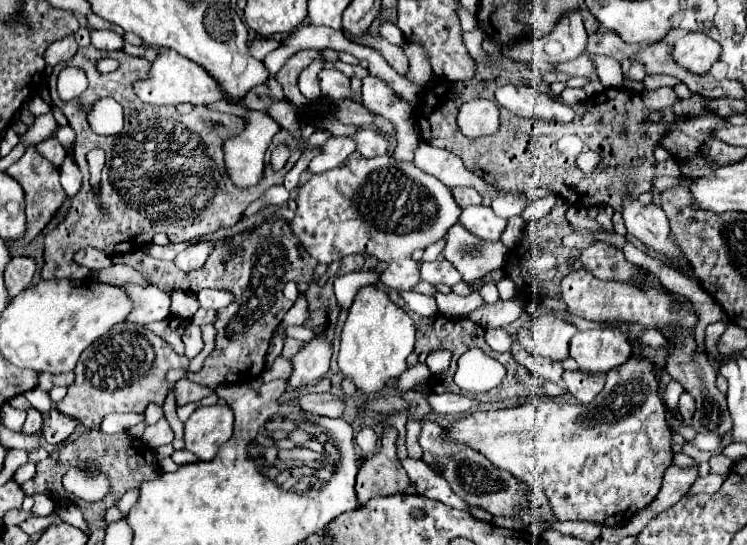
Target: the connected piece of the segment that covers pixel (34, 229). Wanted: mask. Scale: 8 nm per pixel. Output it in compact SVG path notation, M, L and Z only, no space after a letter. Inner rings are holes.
M28 146L24 156L18 162L14 162L6 172L23 187L25 193L26 234L22 240L16 240L16 244L8 244L8 248L18 248L30 244L40 234L40 230L54 218L56 210L66 200L66 192L60 186L58 168L52 162L48 162L34 146Z

